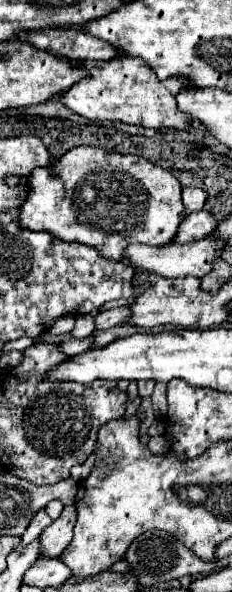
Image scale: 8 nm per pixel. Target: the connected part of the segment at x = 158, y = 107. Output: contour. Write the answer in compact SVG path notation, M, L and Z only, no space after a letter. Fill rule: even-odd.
M120 57L110 61L84 61L84 69L90 77L78 81L66 93L62 93L60 101L68 105L72 111L86 119L102 119L102 121L122 121L130 125L142 127L168 127L168 129L190 129L192 117L182 113L176 105L176 95L182 89L192 89L186 77L170 77L158 81L156 73L146 65L146 61L138 57Z

